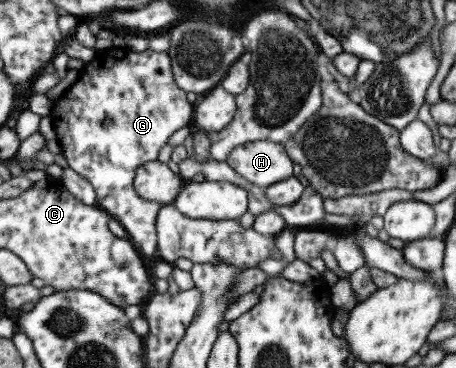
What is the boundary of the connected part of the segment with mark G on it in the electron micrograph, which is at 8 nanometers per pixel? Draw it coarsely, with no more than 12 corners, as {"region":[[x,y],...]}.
{"region":[[95,52],[50,126],[142,258],[162,205],[132,187],[193,106],[167,53]]}

